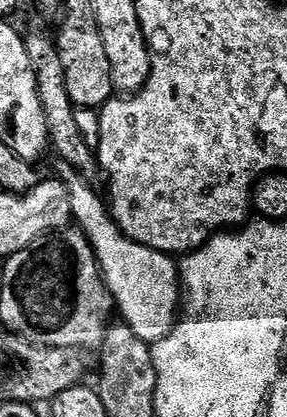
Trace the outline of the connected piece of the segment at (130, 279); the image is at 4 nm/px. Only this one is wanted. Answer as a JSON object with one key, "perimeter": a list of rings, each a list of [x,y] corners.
{"perimeter":[[[76,173],[68,177],[72,218],[79,230],[88,237],[97,262],[101,264],[105,287],[113,299],[116,314],[129,326],[131,333],[139,337],[139,341],[150,345],[163,341],[163,337],[171,334],[176,327],[179,308],[183,303],[178,260],[172,254],[156,251],[147,245],[139,245],[134,239],[128,239],[114,223],[106,200],[102,196],[100,199],[93,192],[94,184]]]}

